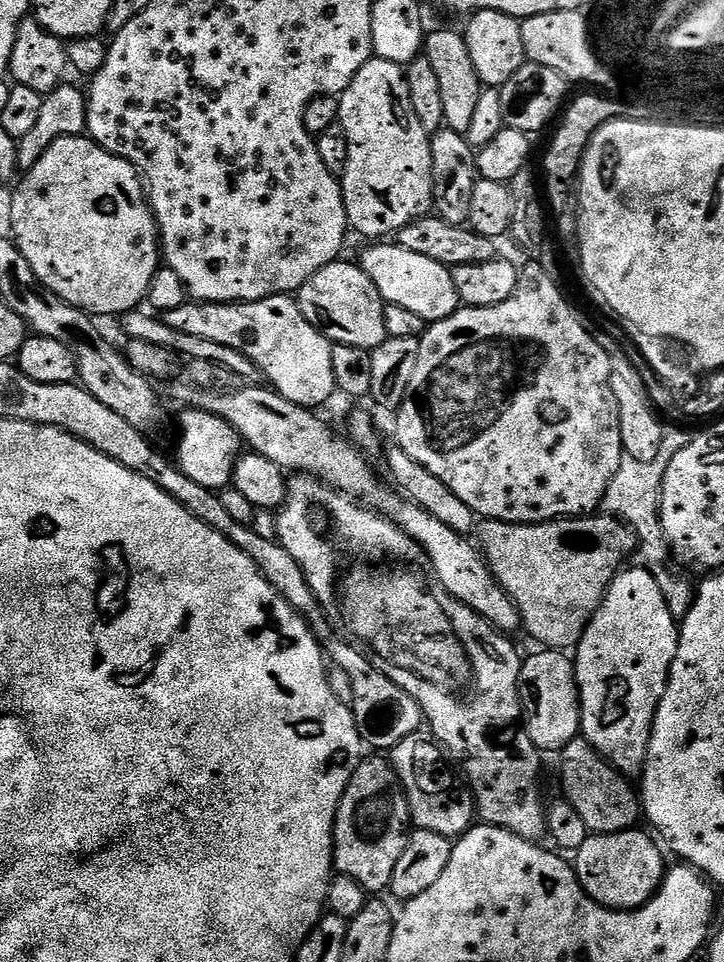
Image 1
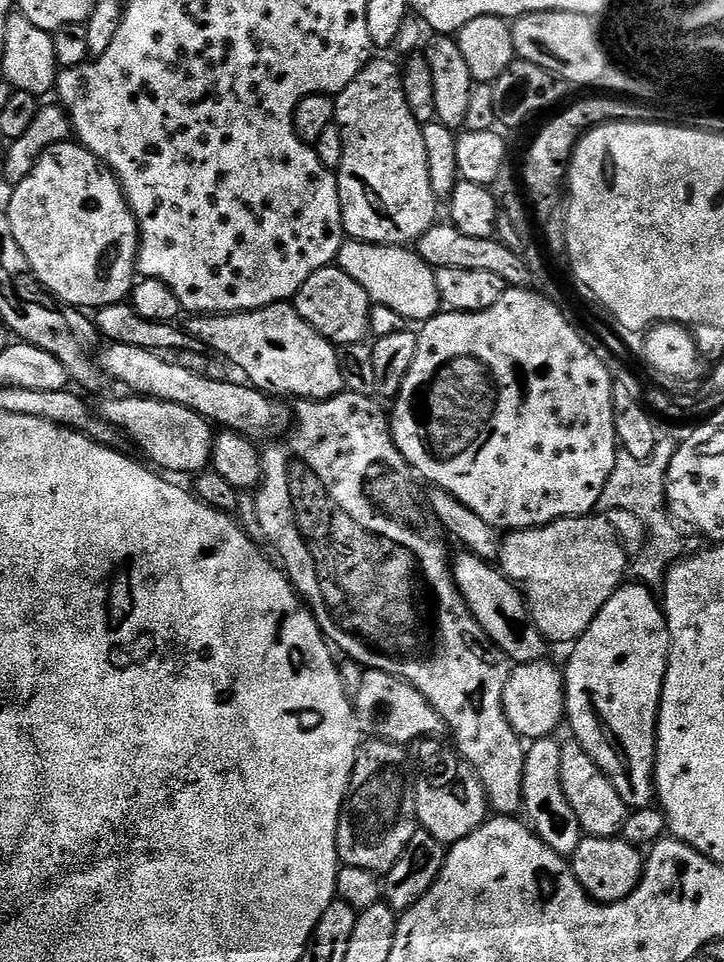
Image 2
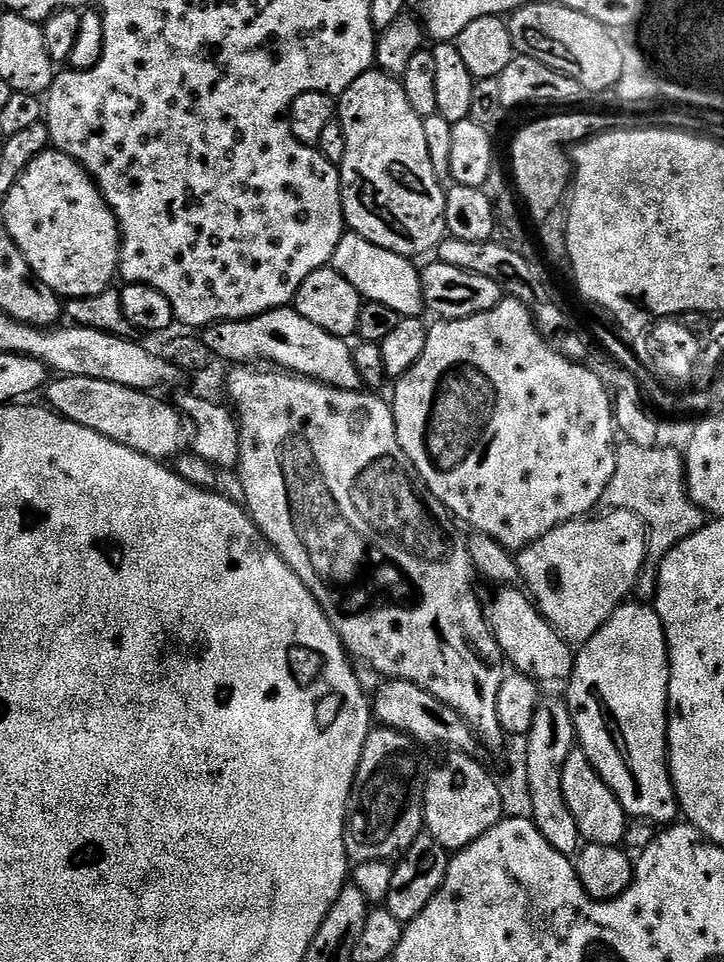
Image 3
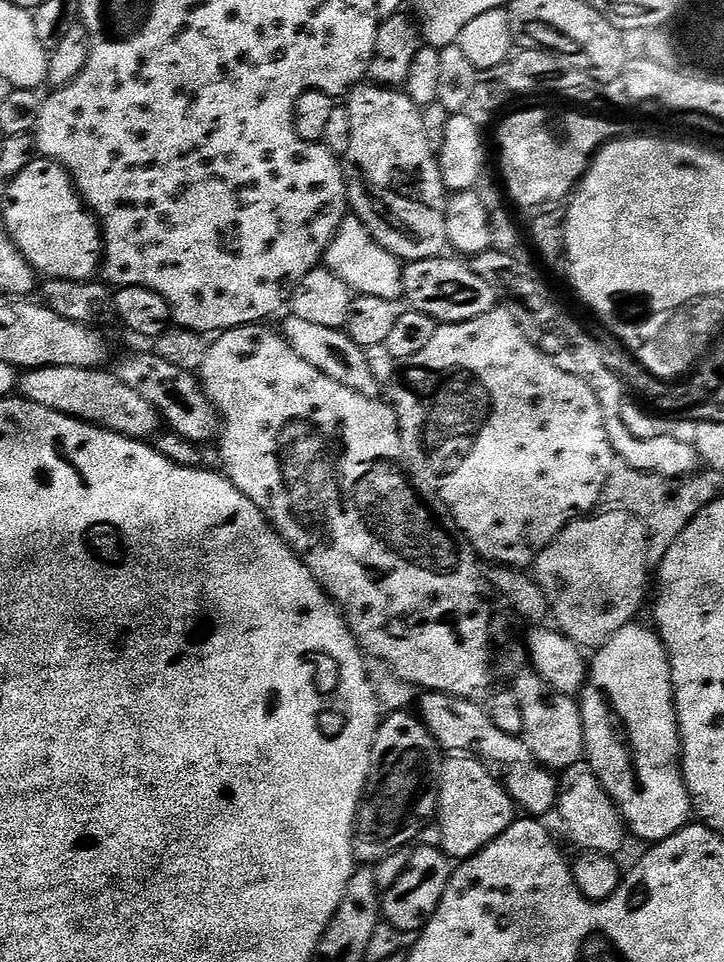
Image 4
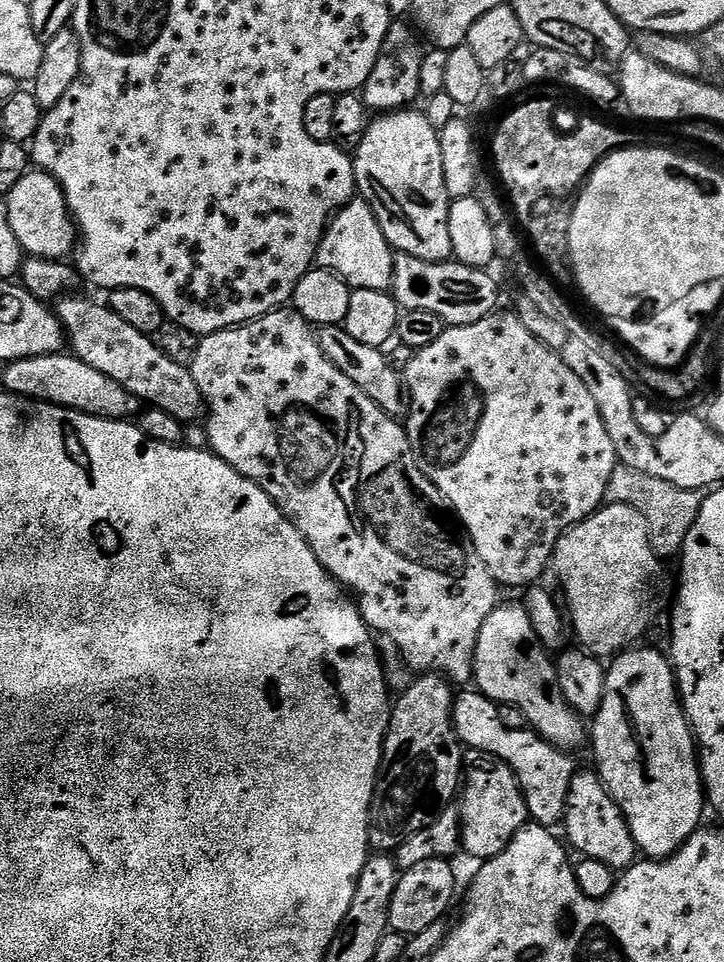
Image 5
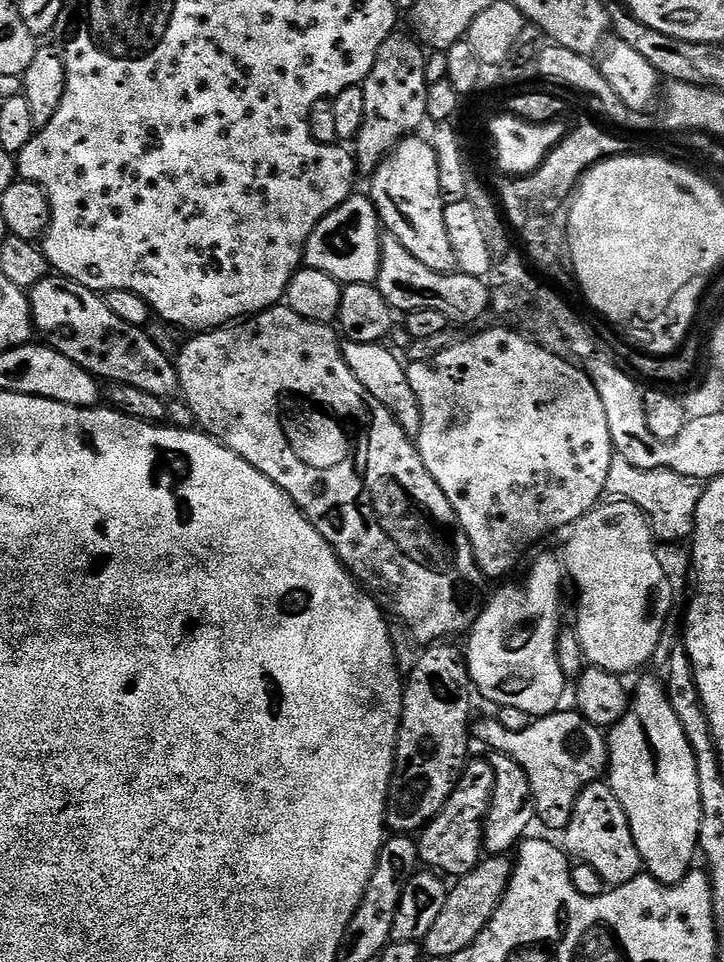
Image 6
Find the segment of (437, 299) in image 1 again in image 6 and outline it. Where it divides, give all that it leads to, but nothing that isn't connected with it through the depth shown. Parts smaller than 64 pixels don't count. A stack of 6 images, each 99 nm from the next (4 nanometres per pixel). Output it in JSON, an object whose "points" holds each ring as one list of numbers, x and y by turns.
{"points":[[353,194,348,197,342,206,338,206,310,234,310,238,304,247,303,263,314,270,322,270,322,274,330,274,330,278,346,284,375,284,376,275,380,269,380,241,382,239,382,225,380,216,376,213,376,207,372,205,367,195]]}

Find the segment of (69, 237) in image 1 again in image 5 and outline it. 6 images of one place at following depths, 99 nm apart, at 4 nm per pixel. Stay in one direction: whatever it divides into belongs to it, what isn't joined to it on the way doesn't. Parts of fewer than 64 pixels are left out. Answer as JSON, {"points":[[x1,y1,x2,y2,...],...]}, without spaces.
{"points":[[29,170,24,177,6,194,10,230,18,238,21,249,28,256,43,260,64,260,73,255,78,244,76,221,68,210,64,190,48,172]]}

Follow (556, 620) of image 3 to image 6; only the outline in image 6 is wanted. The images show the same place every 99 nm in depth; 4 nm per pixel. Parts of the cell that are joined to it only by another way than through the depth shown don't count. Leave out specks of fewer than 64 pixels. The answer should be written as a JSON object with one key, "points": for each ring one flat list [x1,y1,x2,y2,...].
{"points":[[613,499,611,502,601,503,599,506,588,512,574,527,567,533,568,545,564,548,564,556,562,555,562,564,566,569,566,576,569,581,576,583,576,596,580,601,576,604,576,622,574,629,577,638,580,640,583,659,587,661,593,668,601,668,607,672,617,674,625,674,624,672,636,672,643,664,648,664,652,660,652,655,656,652,656,647,660,644,660,639,664,636,664,623,668,620,668,615,672,612,672,595,674,589,667,576,663,572,663,568,658,564,656,557,657,545,654,543,652,528,648,524,648,519,638,510,638,506,634,506,628,500]]}

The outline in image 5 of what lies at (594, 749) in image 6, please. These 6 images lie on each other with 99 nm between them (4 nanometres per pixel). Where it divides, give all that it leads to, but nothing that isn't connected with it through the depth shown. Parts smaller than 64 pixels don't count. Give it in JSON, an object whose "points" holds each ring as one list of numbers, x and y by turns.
{"points":[[471,690,455,697,452,705,452,725,457,738,465,749,486,752,506,762,516,775,516,781,526,798,529,817,535,823,545,826,559,825,564,819,564,803,572,776,578,771,578,764,571,760,569,753,556,748,548,740,531,730,510,730,502,726,500,708,495,700,489,700,483,692]]}

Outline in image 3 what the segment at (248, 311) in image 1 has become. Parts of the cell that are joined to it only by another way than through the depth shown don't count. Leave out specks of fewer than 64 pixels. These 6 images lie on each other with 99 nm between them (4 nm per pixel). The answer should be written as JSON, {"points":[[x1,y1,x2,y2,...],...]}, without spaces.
{"points":[[292,306,275,308,249,320,223,320,220,324,212,324,203,329,202,339,213,357,233,360,231,363,236,366,265,360,268,363,265,365,306,376,309,380,319,380,331,388,347,392,358,392,362,388,358,366,354,366,352,357,353,345,343,336,335,336,322,330,322,326,314,326,314,322,302,318]]}

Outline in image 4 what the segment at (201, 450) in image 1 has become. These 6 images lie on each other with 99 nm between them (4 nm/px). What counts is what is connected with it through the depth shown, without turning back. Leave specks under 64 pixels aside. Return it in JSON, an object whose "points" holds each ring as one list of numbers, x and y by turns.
{"points":[[78,366,34,368,19,377,18,392,23,399,38,406,46,406,55,412,73,416,76,420,85,420,87,424,129,436,132,440,147,441,155,437,162,428,160,412,153,404,146,402,142,394,130,390,130,386,126,386,126,382,122,382,115,371,108,371]]}

